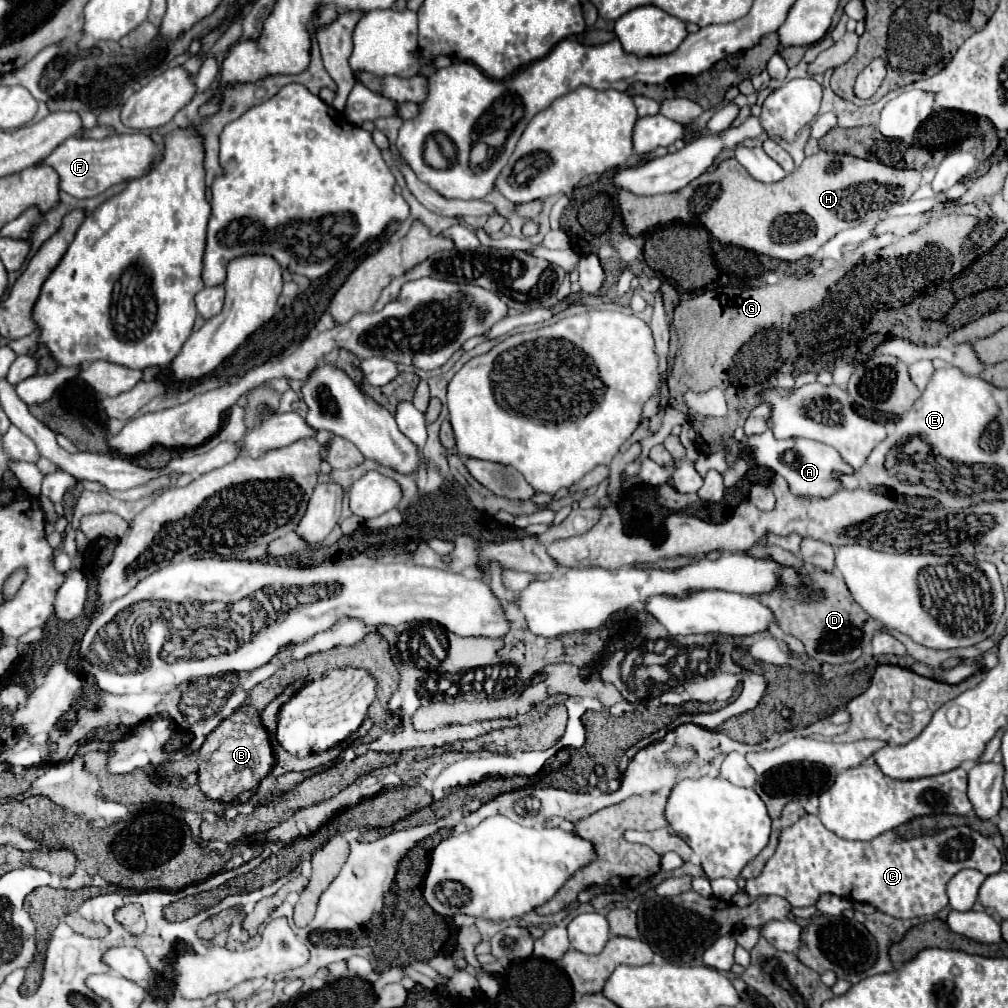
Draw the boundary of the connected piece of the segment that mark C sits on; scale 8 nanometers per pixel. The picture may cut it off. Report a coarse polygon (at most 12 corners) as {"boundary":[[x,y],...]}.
{"boundary":[[806,814],[744,892],[822,894],[908,920],[964,868],[1002,868],[968,826],[850,842]]}

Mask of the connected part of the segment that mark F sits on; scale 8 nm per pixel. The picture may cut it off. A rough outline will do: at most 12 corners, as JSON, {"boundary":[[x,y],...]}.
{"boundary":[[146,134],[68,138],[38,164],[60,190],[98,196],[142,176],[162,146]]}

